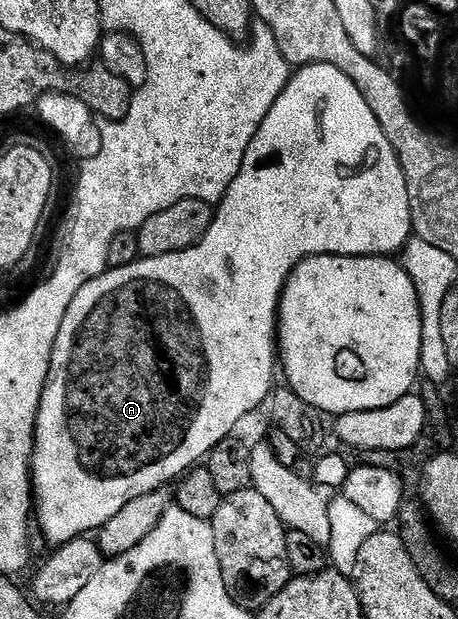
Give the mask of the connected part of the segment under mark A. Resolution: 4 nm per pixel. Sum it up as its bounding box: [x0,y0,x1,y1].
[32,63,413,545]

